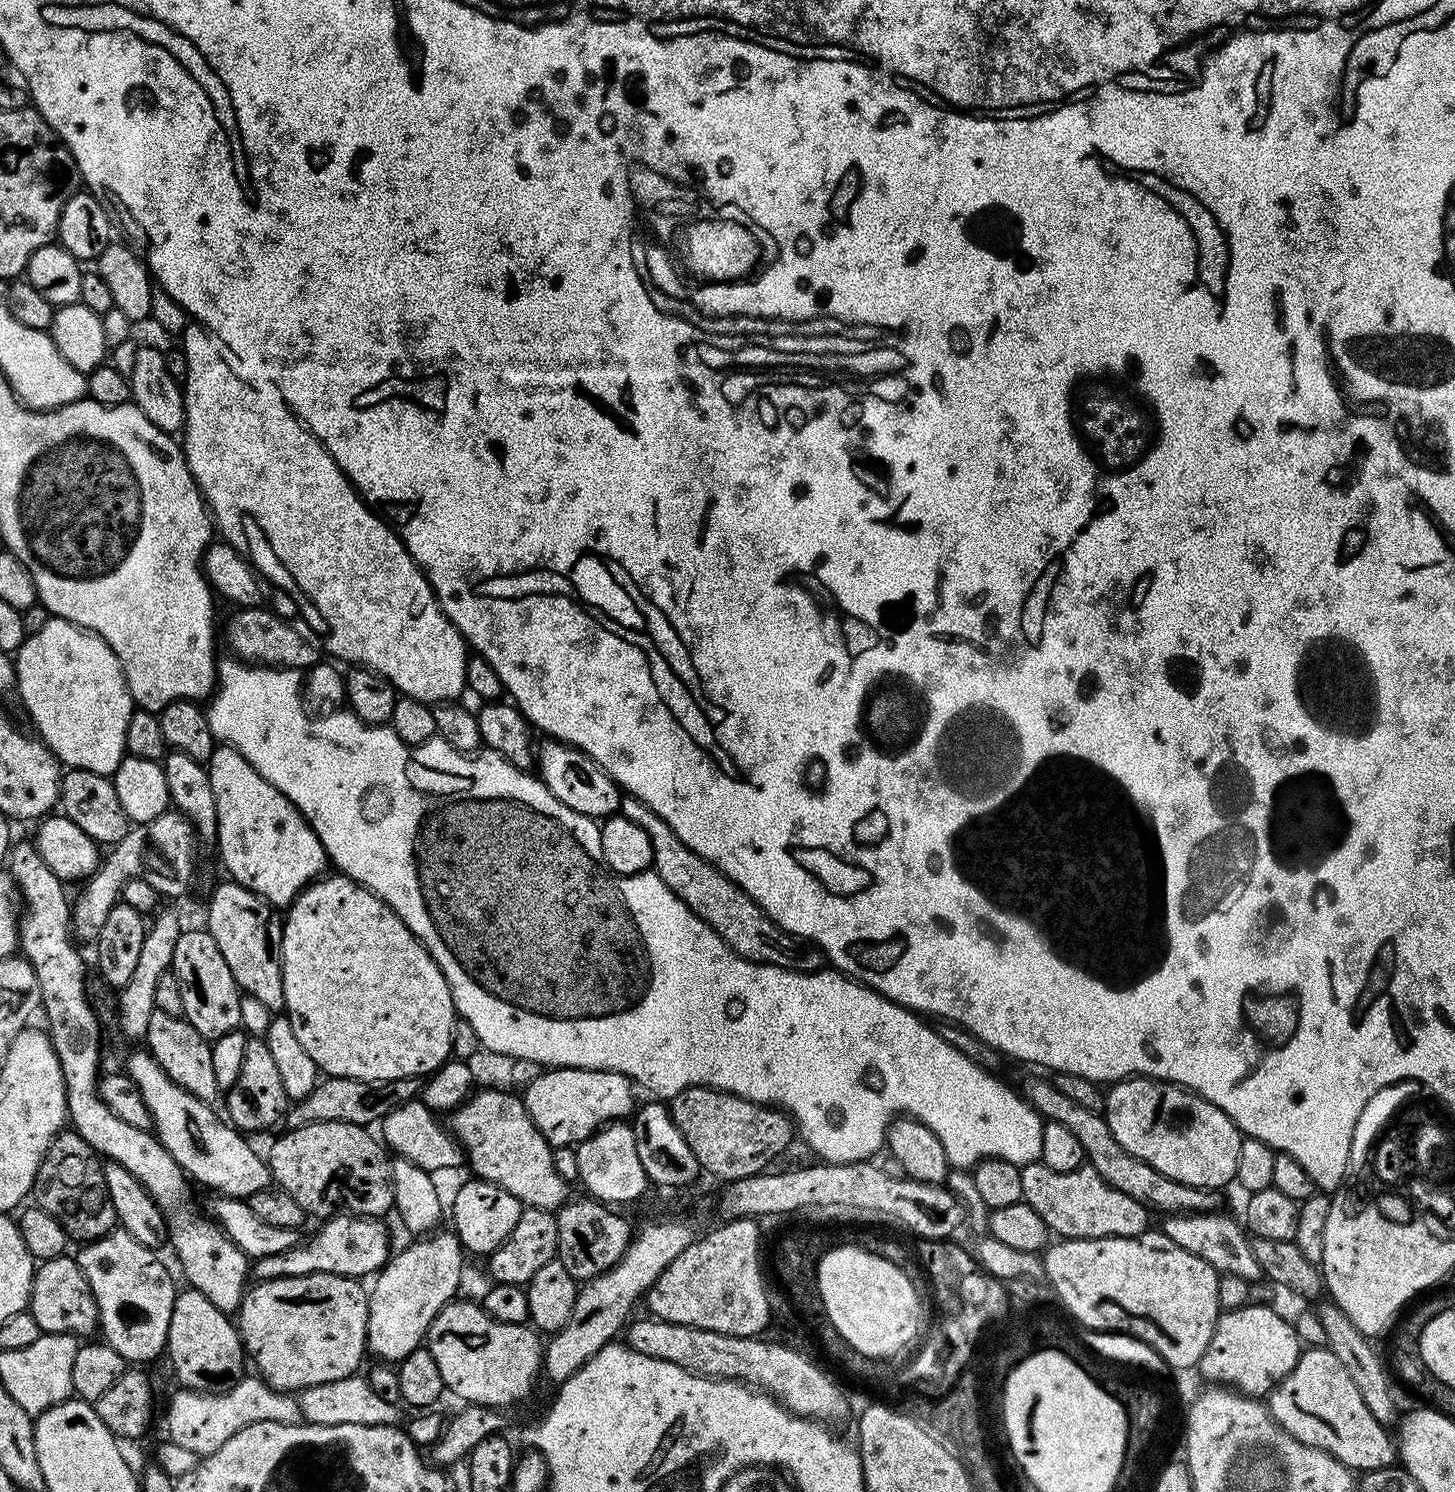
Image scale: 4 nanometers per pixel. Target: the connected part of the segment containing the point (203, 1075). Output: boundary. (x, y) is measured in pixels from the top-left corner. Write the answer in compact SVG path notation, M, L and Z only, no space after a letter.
M158 1011L150 1014L150 1026L146 1026L143 1043L148 1055L155 1058L160 1069L182 1090L194 1094L194 1098L209 1102L215 1101L216 1095L221 1095L222 1089L218 1086L210 1059L211 1043L202 1038L202 1034L198 1034L198 1030L194 1030L194 1026L190 1026L183 1016Z

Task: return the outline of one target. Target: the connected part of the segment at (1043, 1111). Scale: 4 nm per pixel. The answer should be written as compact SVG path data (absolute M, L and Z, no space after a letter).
M1051 1079L1026 1081L1022 1096L1035 1112L1040 1113L1044 1120L1062 1122L1062 1126L1068 1127L1077 1136L1084 1151L1087 1167L1095 1170L1110 1186L1114 1186L1114 1190L1122 1190L1122 1194L1130 1194L1130 1198L1134 1198L1134 1202L1138 1202L1153 1213L1218 1212L1225 1207L1223 1191L1183 1184L1154 1170L1154 1166L1142 1162L1142 1158L1134 1158L1134 1154L1130 1154L1130 1150L1118 1146L1114 1134L1110 1134L1107 1119L1101 1113L1091 1112L1078 1106L1078 1102L1074 1102L1066 1094L1062 1094L1062 1090L1058 1090Z

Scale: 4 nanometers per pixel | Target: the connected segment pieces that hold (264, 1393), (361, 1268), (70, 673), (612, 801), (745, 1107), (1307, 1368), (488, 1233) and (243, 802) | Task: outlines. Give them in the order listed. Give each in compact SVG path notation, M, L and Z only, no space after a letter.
M241 1378L224 1392L191 1392L188 1388L176 1390L168 1402L167 1439L178 1442L185 1450L194 1450L197 1458L214 1454L238 1430L254 1422L282 1422L298 1424L303 1421L299 1399L292 1394L271 1388L259 1378Z
M333 1216L308 1241L298 1242L293 1248L278 1254L269 1254L257 1259L250 1272L257 1281L277 1280L278 1278L298 1278L325 1272L335 1276L353 1278L371 1277L380 1271L390 1259L388 1252L388 1228L385 1221L370 1216Z
M52 616L46 622L46 626L42 626L42 630L38 630L38 634L29 636L24 645L14 653L14 663L16 666L15 691L20 692L20 700L24 703L29 718L36 723L37 730L35 729L35 731L38 733L39 739L48 745L48 748L56 755L56 759L60 761L61 765L67 766L69 769L81 768L82 770L90 770L94 774L111 777L112 773L118 770L120 761L126 755L126 726L130 726L130 718L134 711L132 695L128 689L120 659L116 657L114 650L110 650L110 646L97 632L89 632L79 628L77 624L72 624L70 621L62 619L61 616Z
M551 738L543 742L545 744L538 748L538 776L544 781L550 794L558 798L558 802L570 806L570 810L578 814L593 818L607 818L619 813L622 789L602 765L577 748L571 748L569 744L559 743Z
M705 1087L683 1088L677 1096L672 1097L670 1111L678 1130L682 1130L682 1138L686 1138L690 1150L694 1150L694 1158L698 1158L701 1169L723 1182L761 1175L775 1156L782 1155L791 1146L792 1136L794 1140L793 1121L783 1111L755 1104L733 1092L718 1092L715 1088Z
M1327 1347L1301 1351L1294 1370L1268 1393L1266 1403L1272 1419L1295 1440L1330 1453L1349 1470L1373 1472L1393 1467L1397 1459L1398 1448L1393 1437L1388 1437L1389 1429L1370 1414L1350 1370Z
M468 1178L468 1181L461 1186L453 1198L450 1200L450 1216L452 1212L452 1224L456 1237L460 1240L460 1245L464 1247L465 1253L477 1252L481 1258L487 1257L518 1226L518 1218L522 1214L525 1205L521 1204L514 1194L502 1190L502 1186L491 1184L479 1178Z
M218 746L212 751L212 756L206 762L208 777L210 778L210 786L214 790L214 798L218 806L218 822L216 823L216 839L215 843L220 844L220 860L224 863L224 868L229 872L231 879L237 884L246 886L254 894L261 896L263 900L267 900L273 906L287 906L325 871L324 867L329 867L330 861L324 853L322 842L318 838L316 831L308 825L306 818L290 801L281 794L276 787L270 782L266 782L266 778L262 778L262 774L258 774L258 770L254 770L254 766L250 766L250 762L246 762L246 758L242 758L242 754L238 754L238 750L227 746Z

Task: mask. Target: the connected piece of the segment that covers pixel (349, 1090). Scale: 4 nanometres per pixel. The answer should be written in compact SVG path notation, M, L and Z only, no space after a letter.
M329 1076L321 1079L320 1083L314 1086L314 1090L306 1094L306 1098L295 1101L289 1107L282 1117L282 1124L287 1130L298 1130L314 1122L350 1122L372 1126L383 1120L386 1114L390 1114L398 1106L417 1099L421 1087L422 1080L418 1076L383 1082Z

